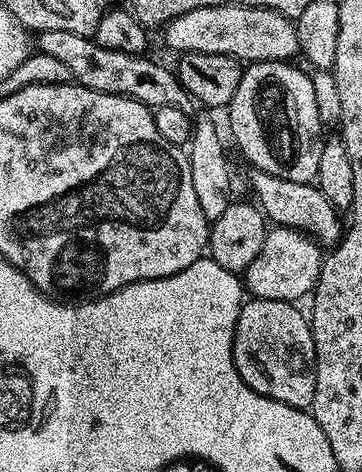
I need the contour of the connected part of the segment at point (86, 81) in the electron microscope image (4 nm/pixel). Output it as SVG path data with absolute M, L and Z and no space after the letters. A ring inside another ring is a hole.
M44 29L38 34L37 49L51 61L64 65L71 72L70 80L86 89L112 93L118 97L133 97L152 110L157 107L181 107L181 111L194 114L196 101L179 82L178 76L163 65L150 61L147 55L129 55L123 51L109 51L95 42L94 36L77 35L73 31Z

